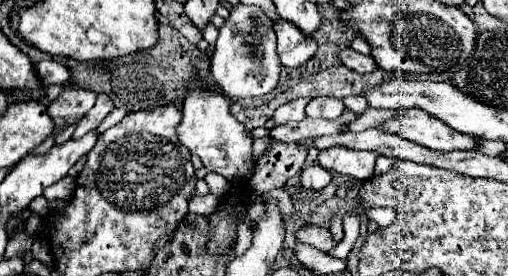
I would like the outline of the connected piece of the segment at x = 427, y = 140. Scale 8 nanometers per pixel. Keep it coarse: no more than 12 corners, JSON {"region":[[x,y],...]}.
{"region":[[419,109],[399,111],[383,131],[443,153],[479,145]]}

